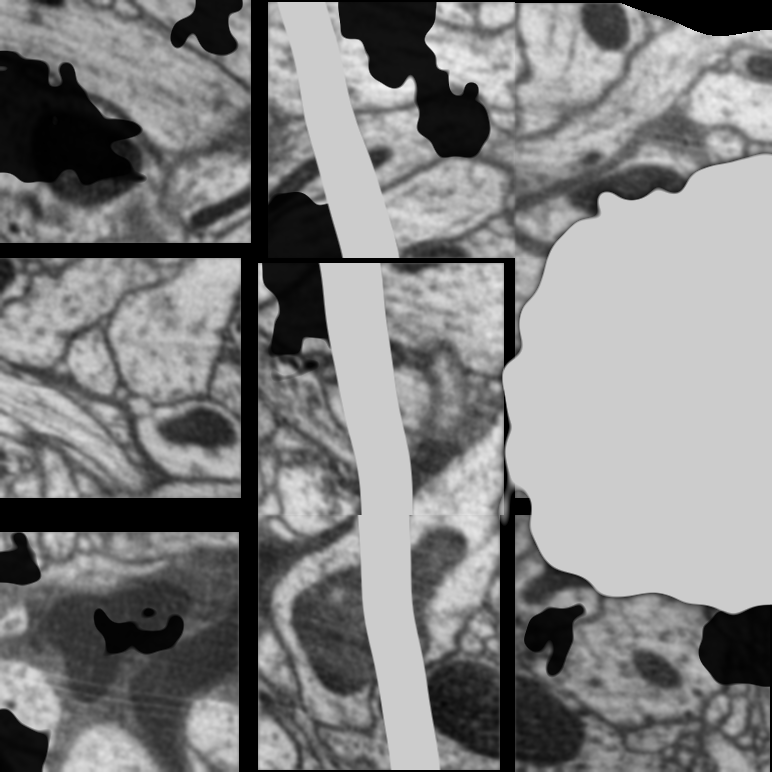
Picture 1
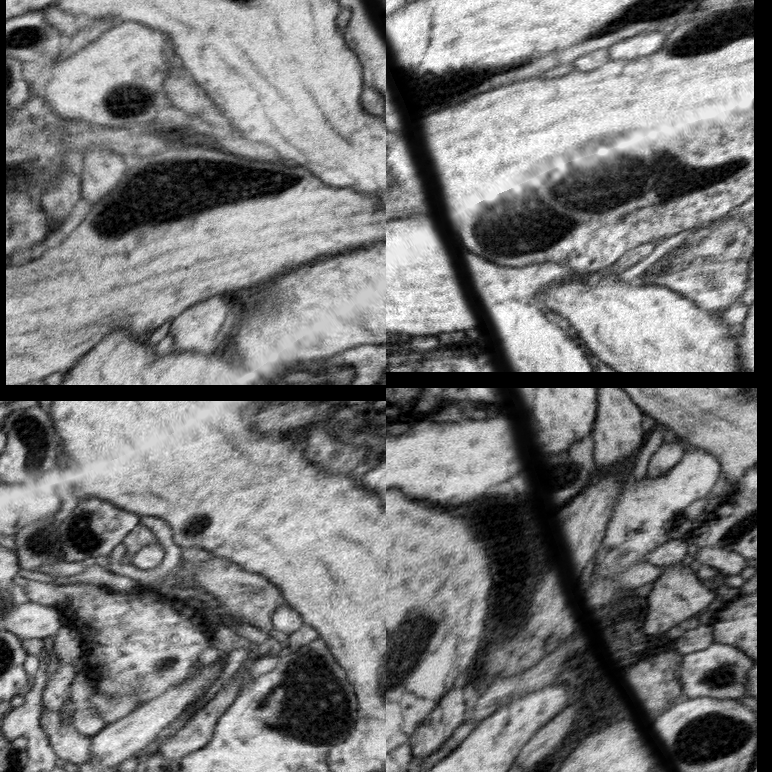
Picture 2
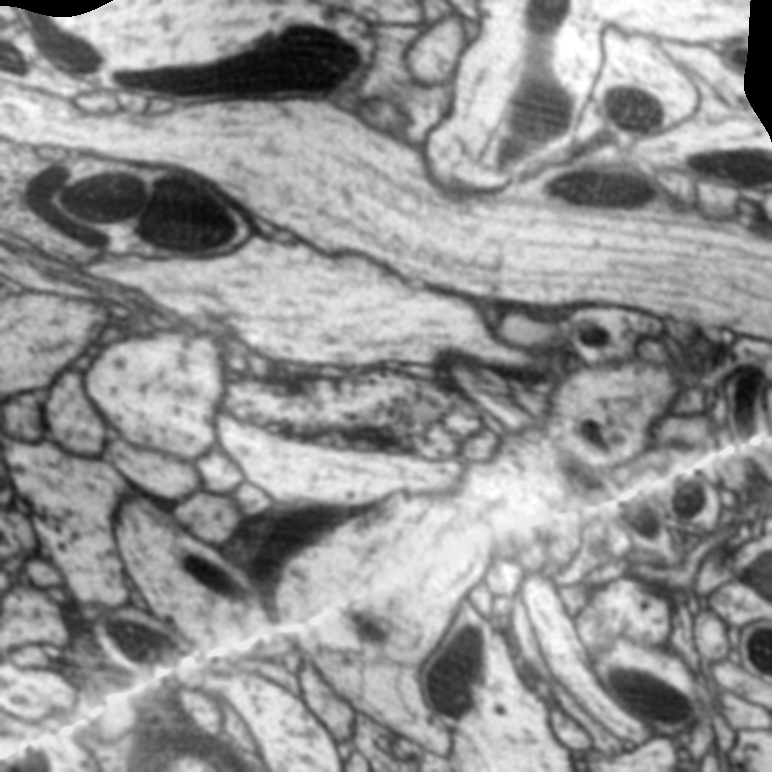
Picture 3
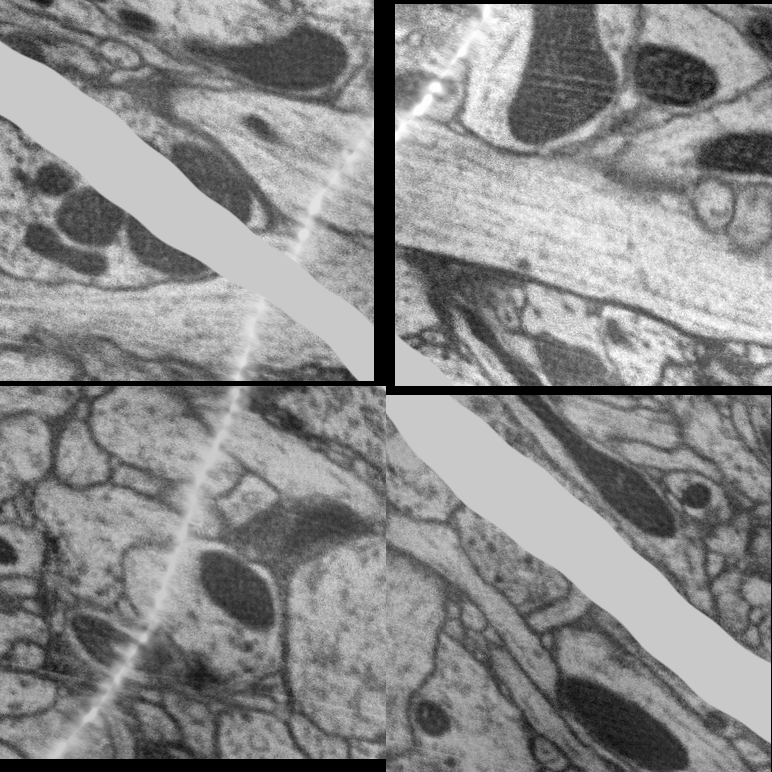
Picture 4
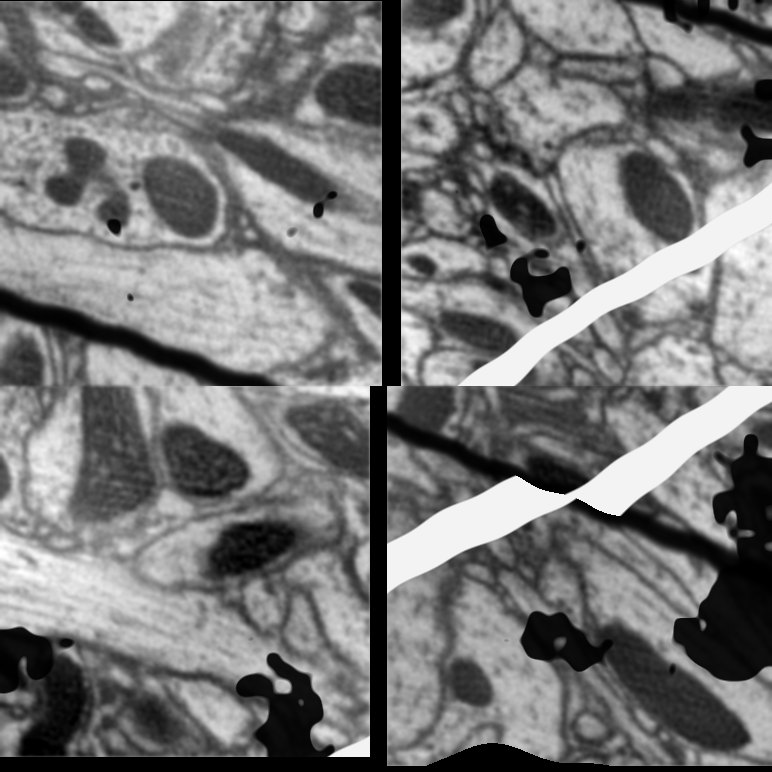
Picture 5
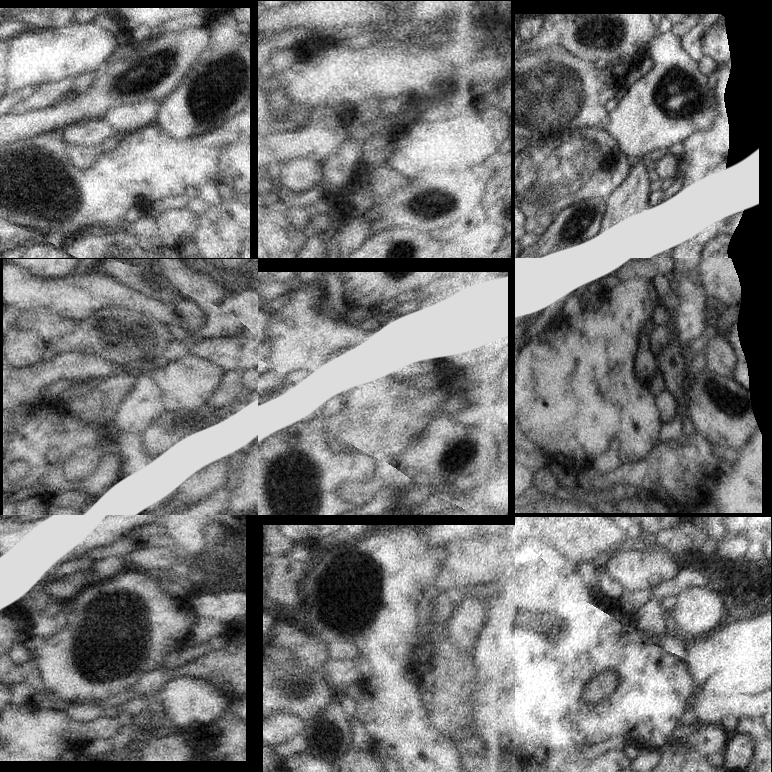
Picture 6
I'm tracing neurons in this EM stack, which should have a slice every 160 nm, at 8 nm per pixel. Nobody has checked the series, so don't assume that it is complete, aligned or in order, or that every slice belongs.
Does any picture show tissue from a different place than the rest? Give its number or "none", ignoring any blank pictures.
6

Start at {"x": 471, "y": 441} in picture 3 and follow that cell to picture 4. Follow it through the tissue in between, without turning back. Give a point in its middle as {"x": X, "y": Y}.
{"x": 515, "y": 565}

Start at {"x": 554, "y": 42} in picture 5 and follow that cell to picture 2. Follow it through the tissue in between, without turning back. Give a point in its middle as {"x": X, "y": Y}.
{"x": 536, "y": 392}

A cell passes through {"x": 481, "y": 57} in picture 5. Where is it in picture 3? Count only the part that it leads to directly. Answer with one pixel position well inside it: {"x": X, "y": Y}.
{"x": 73, "y": 421}

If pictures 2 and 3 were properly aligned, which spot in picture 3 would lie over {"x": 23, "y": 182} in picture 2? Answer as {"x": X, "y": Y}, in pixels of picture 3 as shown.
{"x": 754, "y": 172}

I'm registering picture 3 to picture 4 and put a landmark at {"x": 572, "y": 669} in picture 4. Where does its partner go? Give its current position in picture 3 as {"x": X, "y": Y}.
{"x": 591, "y": 638}

